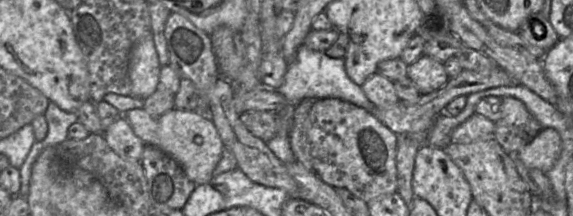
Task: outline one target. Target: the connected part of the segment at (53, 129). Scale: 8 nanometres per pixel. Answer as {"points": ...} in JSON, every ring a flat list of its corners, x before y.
{"points":[[49,102,47,110,44,114,48,124,48,133,44,140,35,141,25,162,21,166,21,188,19,195,26,198,29,193,30,178,32,174,32,166,40,153,48,147,56,147,69,138,69,127,78,122,77,113,62,110,54,102]]}

